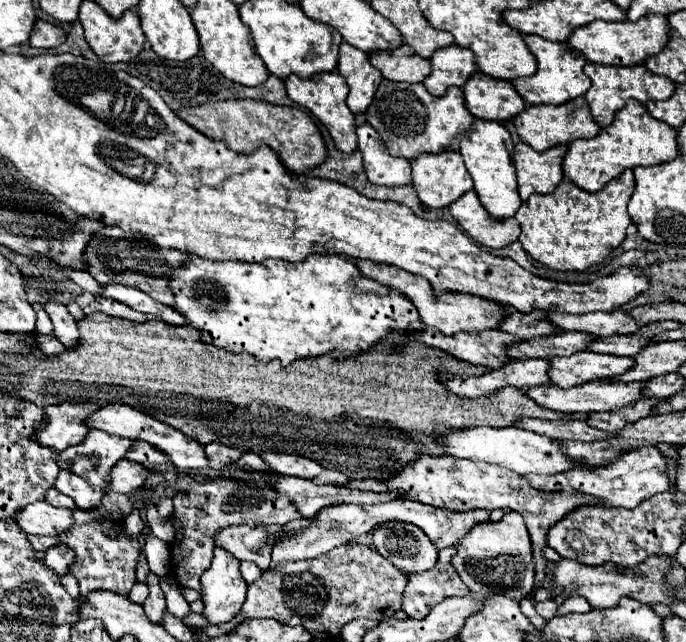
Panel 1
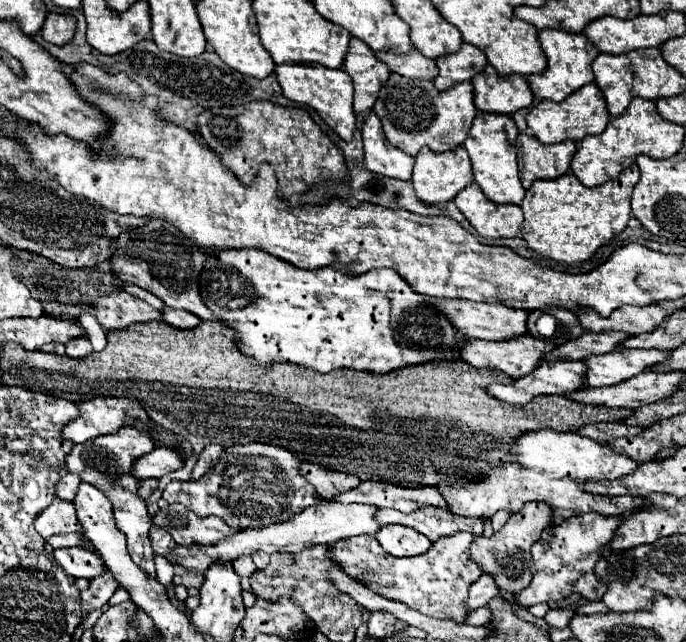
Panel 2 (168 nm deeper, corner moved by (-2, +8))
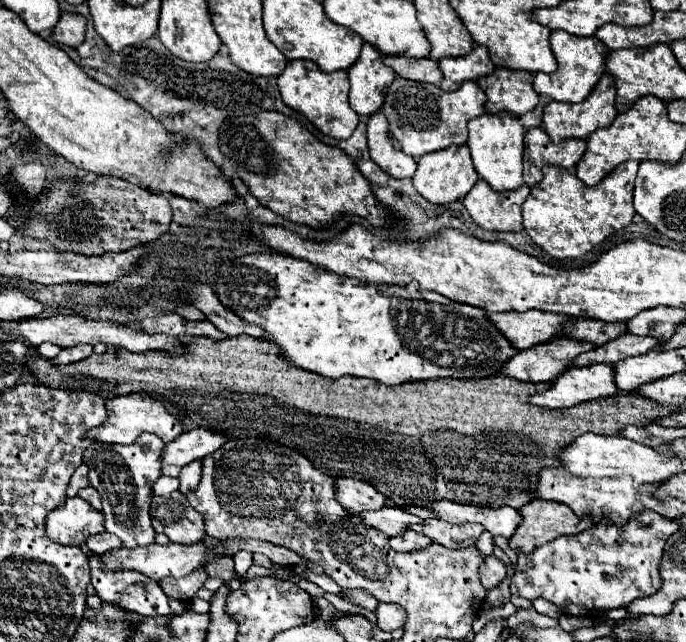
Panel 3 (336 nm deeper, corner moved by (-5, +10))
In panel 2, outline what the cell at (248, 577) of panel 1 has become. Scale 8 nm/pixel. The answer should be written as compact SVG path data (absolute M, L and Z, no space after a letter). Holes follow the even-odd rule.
M248 555L238 557L238 559L232 563L232 567L234 567L234 571L236 571L240 577L250 577L250 575L256 571L256 565L254 565L252 557L248 557Z

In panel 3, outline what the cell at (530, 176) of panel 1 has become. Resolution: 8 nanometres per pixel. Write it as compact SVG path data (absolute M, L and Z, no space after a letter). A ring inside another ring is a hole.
M541 127L527 129L525 145L529 153L529 173L525 177L525 185L529 187L535 187L541 181L541 169L545 165L573 169L587 147L583 139L565 139L553 145Z

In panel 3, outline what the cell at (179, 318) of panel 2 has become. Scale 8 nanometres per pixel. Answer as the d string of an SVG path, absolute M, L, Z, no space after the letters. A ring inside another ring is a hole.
M207 319L205 321L185 321L185 333L191 337L211 337L221 339L225 337L217 327L213 327Z

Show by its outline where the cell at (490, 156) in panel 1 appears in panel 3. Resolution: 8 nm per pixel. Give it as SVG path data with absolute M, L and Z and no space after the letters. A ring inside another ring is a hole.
M501 111L495 115L483 113L477 119L469 121L469 139L467 147L473 157L473 165L479 173L481 179L485 179L493 191L503 193L503 191L515 191L523 187L523 135L525 127L521 125L519 117Z

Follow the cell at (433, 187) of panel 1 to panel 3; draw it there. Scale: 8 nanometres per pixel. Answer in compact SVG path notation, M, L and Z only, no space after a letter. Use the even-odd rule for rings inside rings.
M453 145L443 151L423 155L417 161L413 185L427 201L431 201L435 205L445 205L445 203L453 203L457 199L463 199L471 191L471 187L477 183L477 179L479 179L479 175L471 163L469 147L467 145Z

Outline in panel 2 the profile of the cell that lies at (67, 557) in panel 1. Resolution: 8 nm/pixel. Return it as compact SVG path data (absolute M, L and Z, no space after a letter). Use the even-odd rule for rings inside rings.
M70 547L70 549L56 549L54 559L62 569L72 577L84 577L88 581L96 579L98 575L106 573L106 565L102 563L96 551L84 547Z

